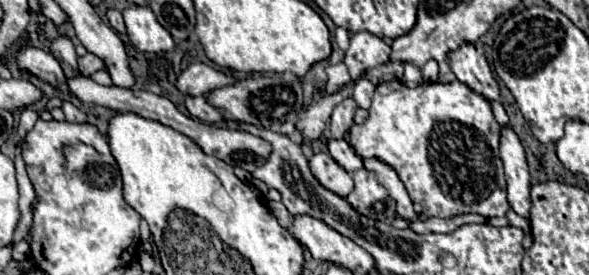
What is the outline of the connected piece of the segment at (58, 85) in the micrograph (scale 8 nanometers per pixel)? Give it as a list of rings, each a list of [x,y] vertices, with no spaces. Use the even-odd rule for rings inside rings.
[[[24,46],[24,48],[18,50],[16,60],[18,60],[18,64],[22,68],[26,68],[28,72],[32,72],[34,76],[38,76],[40,80],[44,80],[46,84],[50,84],[58,92],[74,98],[70,94],[70,88],[68,88],[68,82],[66,82],[68,78],[64,76],[62,66],[58,64],[58,60],[50,52],[40,50],[40,48],[32,48],[32,46]]]

